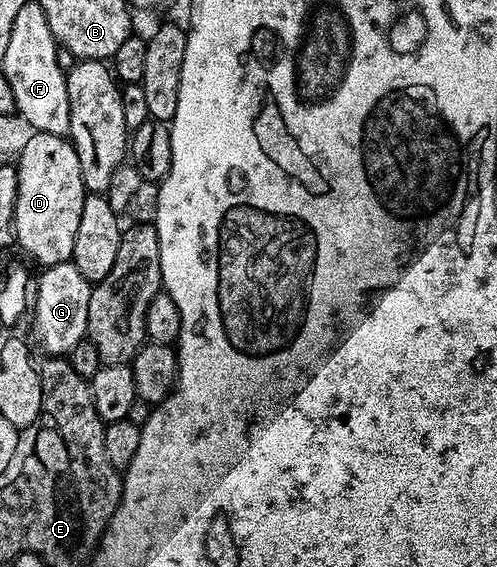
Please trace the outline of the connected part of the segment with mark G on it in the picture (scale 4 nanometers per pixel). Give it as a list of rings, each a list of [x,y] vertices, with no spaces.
[[[72,261],[53,264],[38,275],[37,312],[35,328],[39,330],[39,346],[52,356],[66,355],[78,342],[87,338],[86,320],[88,319],[89,298],[92,283],[77,272]]]

